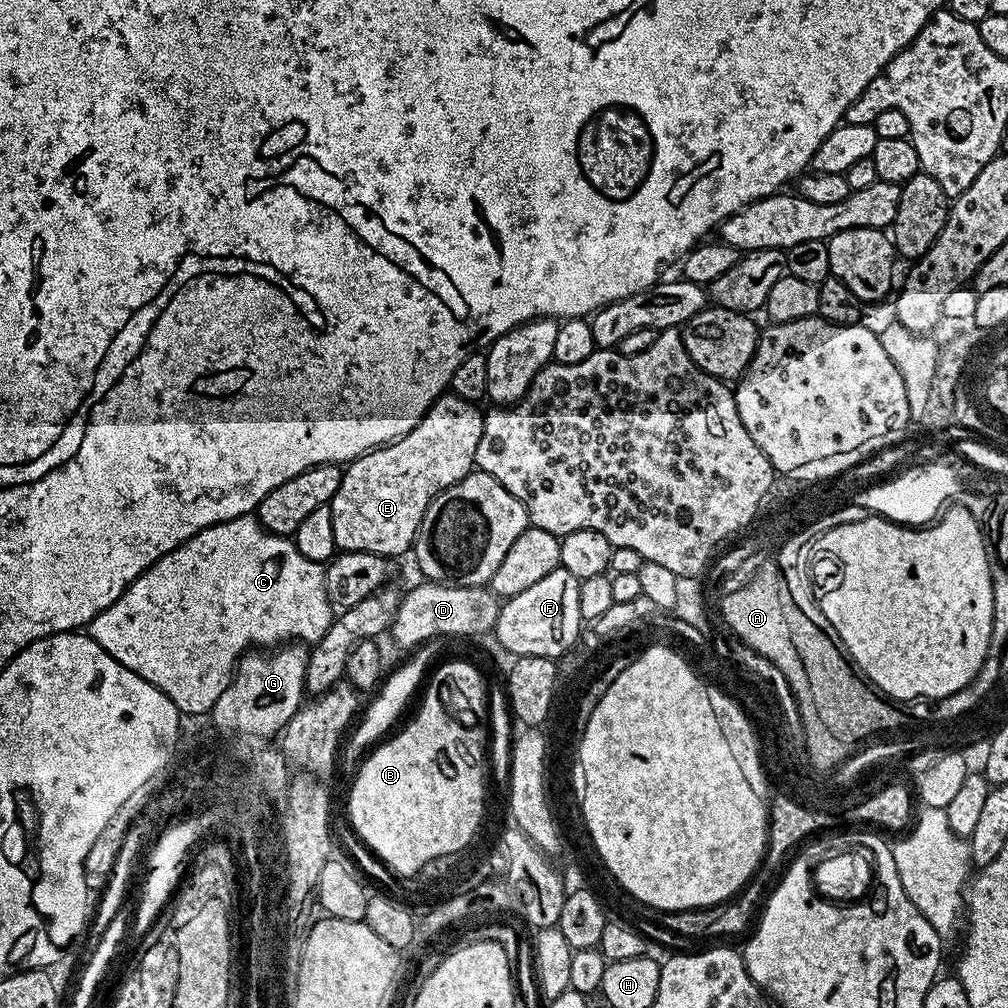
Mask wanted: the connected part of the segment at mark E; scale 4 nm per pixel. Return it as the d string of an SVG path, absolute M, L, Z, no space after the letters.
M451 394L441 395L405 436L385 444L383 448L364 453L343 469L344 477L338 486L338 494L334 494L330 505L334 518L334 542L340 552L373 552L395 558L415 545L416 531L420 529L430 502L442 490L454 486L473 471L478 438L482 438L484 429L484 412L476 408L479 407L471 400Z

